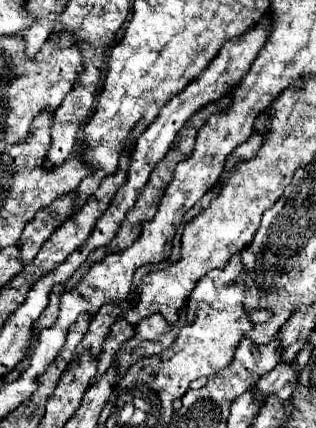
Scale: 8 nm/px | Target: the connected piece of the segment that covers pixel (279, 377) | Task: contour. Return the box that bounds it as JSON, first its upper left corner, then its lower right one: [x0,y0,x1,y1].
[256,363,298,401]

